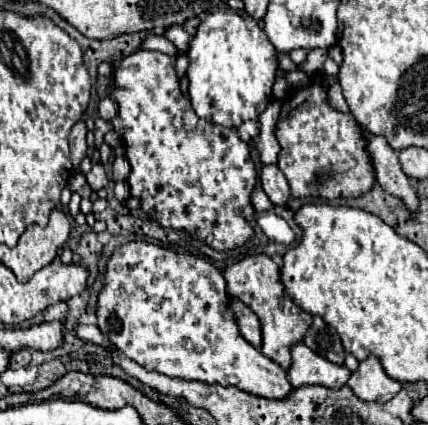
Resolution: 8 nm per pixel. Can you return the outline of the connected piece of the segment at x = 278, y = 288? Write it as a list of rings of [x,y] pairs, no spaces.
[[[263,253],[251,255],[229,265],[223,271],[223,277],[227,281],[227,293],[241,299],[259,317],[261,335],[263,335],[261,353],[265,353],[269,359],[279,363],[283,369],[291,367],[291,347],[303,341],[303,335],[309,329],[313,317],[307,311],[303,311],[293,299],[289,301],[289,295],[285,293],[285,287],[279,279],[277,263]]]

